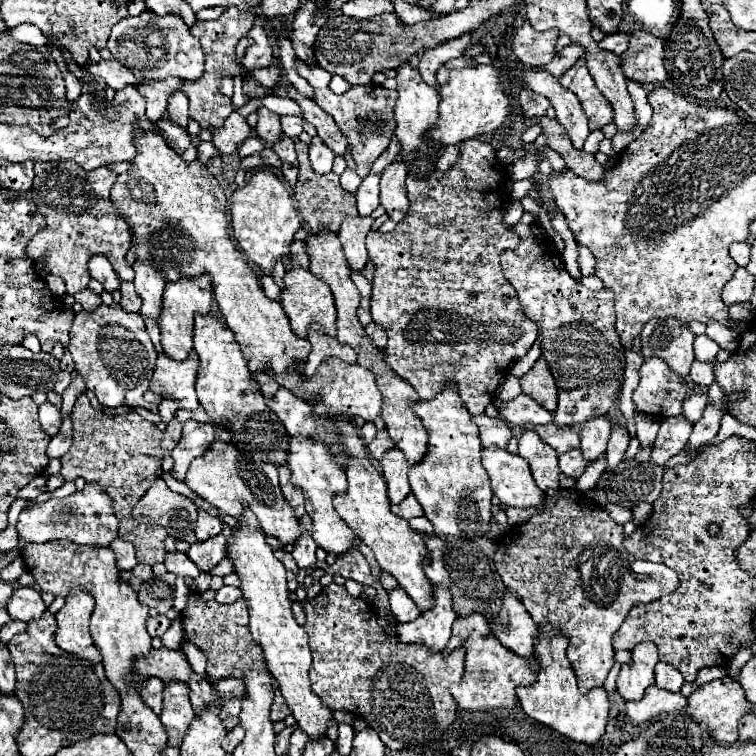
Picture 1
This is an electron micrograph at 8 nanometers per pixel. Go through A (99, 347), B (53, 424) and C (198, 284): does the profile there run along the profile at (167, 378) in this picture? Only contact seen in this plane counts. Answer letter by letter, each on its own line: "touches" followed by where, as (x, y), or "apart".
A: touches (153, 371)
B: apart
C: touches (176, 359)

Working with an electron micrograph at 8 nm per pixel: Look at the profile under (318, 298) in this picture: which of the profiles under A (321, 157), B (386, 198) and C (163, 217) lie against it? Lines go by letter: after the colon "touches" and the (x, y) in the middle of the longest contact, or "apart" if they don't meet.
A: apart
B: apart
C: touches (289, 322)

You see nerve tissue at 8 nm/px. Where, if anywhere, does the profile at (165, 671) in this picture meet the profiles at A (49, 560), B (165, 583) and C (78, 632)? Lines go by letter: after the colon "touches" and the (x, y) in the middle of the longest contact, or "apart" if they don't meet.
A: touches (136, 663)
B: apart
C: apart

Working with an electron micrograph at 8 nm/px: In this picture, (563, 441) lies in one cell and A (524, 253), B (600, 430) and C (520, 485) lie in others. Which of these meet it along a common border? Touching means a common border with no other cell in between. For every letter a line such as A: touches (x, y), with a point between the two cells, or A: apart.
A: touches (564, 426)
B: touches (579, 438)
C: apart

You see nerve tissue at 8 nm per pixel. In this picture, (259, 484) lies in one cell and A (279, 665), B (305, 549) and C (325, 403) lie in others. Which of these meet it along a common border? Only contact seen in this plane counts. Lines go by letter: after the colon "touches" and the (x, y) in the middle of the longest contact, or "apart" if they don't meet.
A: touches (256, 518)
B: touches (299, 536)
C: apart

